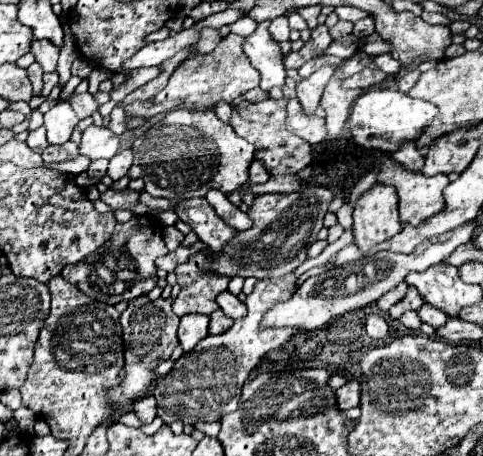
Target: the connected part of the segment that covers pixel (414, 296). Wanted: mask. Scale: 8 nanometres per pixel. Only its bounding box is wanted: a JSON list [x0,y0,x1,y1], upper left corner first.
[390,287,422,319]

